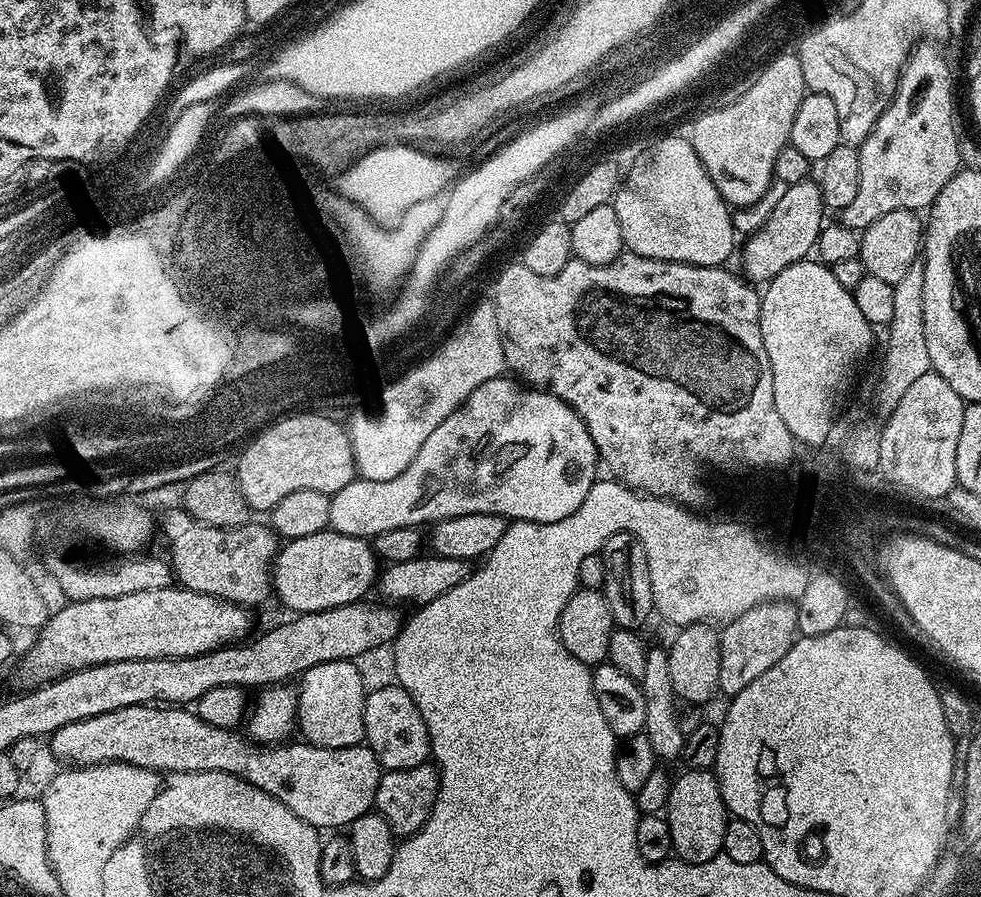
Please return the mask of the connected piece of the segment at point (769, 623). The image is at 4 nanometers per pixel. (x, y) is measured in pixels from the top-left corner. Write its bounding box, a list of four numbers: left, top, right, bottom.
[719,600,797,698]

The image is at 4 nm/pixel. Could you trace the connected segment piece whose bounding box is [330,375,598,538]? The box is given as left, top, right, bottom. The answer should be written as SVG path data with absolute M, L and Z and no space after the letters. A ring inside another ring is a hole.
M502 375L493 380L482 382L482 386L478 386L478 390L474 390L470 394L470 398L466 398L463 404L459 404L430 433L430 438L426 438L426 442L422 442L422 450L418 450L418 454L414 454L414 462L410 462L410 466L406 466L406 470L402 470L402 474L398 474L398 478L390 478L386 482L374 482L373 480L354 478L346 486L342 486L342 490L331 493L331 531L341 532L347 536L374 538L386 530L394 530L395 528L420 528L421 526L425 526L424 524L428 524L427 526L435 526L442 520L458 518L462 514L498 514L512 522L529 520L535 524L558 522L562 518L574 514L574 510L578 510L578 506L582 506L586 494L598 479L598 473L596 473L596 464L598 468L598 453L594 442L590 438L586 426L580 420L576 409L571 408L565 400L560 400L547 390L525 386L515 379L512 379L513 381L508 379L509 377L507 375Z

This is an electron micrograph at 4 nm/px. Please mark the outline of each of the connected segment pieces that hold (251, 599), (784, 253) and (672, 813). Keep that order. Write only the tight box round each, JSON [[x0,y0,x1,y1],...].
[[158,506,278,606],[744,178,826,282],[666,768,730,864]]

